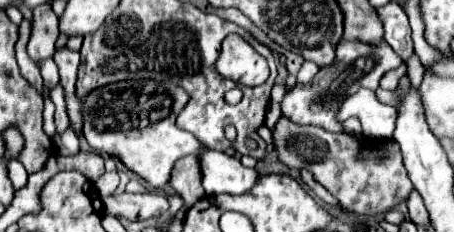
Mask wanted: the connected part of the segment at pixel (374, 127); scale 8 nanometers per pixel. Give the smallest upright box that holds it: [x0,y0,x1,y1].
[338,89,396,141]

